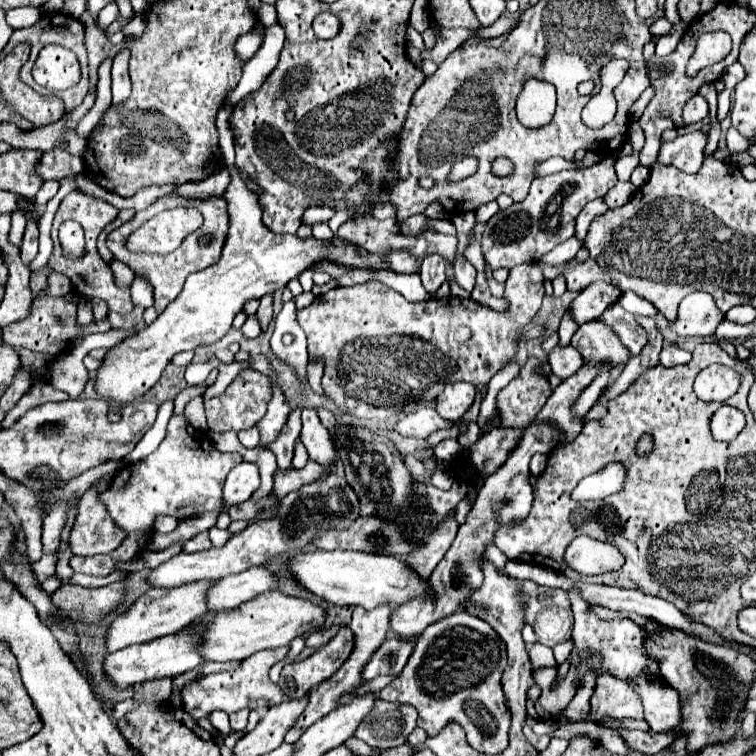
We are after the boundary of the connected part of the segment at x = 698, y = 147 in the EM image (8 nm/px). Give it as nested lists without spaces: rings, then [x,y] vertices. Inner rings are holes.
[[[701,131],[683,133],[675,141],[661,145],[657,163],[673,165],[685,173],[695,173],[703,165],[705,143],[707,143],[707,137]]]

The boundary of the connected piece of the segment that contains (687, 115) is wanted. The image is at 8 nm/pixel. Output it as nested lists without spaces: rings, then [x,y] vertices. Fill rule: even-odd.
[[[695,95],[687,101],[685,109],[683,109],[683,121],[687,125],[693,125],[693,123],[699,123],[703,121],[705,117],[709,115],[709,105],[701,105],[701,95]]]

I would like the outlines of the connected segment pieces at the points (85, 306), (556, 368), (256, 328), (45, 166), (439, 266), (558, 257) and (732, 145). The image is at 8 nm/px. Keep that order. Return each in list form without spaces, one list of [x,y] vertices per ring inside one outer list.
[[[81,299],[79,303],[77,303],[77,321],[81,323],[81,325],[89,325],[91,321],[93,321],[93,313],[91,313],[91,301],[87,301],[87,299]]]
[[[557,345],[553,351],[551,351],[551,367],[553,367],[553,373],[557,375],[573,375],[579,367],[583,365],[583,355],[577,353],[575,347],[567,345]]]
[[[249,315],[245,325],[243,325],[243,333],[245,337],[257,337],[261,333],[261,325],[259,325],[259,319],[257,315]]]
[[[59,145],[57,149],[43,153],[41,163],[37,163],[37,173],[45,181],[63,179],[63,177],[69,177],[69,175],[75,175],[75,173],[83,171],[81,157],[75,157],[75,155],[67,153],[67,151],[59,151],[59,149],[65,149],[65,147],[67,145]]]
[[[427,255],[421,263],[421,281],[427,293],[435,293],[445,281],[445,259],[441,255]]]
[[[571,237],[564,243],[557,245],[549,253],[546,253],[538,261],[543,265],[556,266],[575,257],[581,243],[576,237]]]
[[[727,133],[727,147],[729,151],[747,151],[751,147],[751,141],[741,137],[741,133]]]

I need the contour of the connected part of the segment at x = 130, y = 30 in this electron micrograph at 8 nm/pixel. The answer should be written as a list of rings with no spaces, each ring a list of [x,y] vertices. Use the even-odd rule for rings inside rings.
[[[135,16],[132,21],[130,21],[123,29],[122,32],[125,36],[135,35],[141,36],[145,30],[147,21],[143,16]]]

